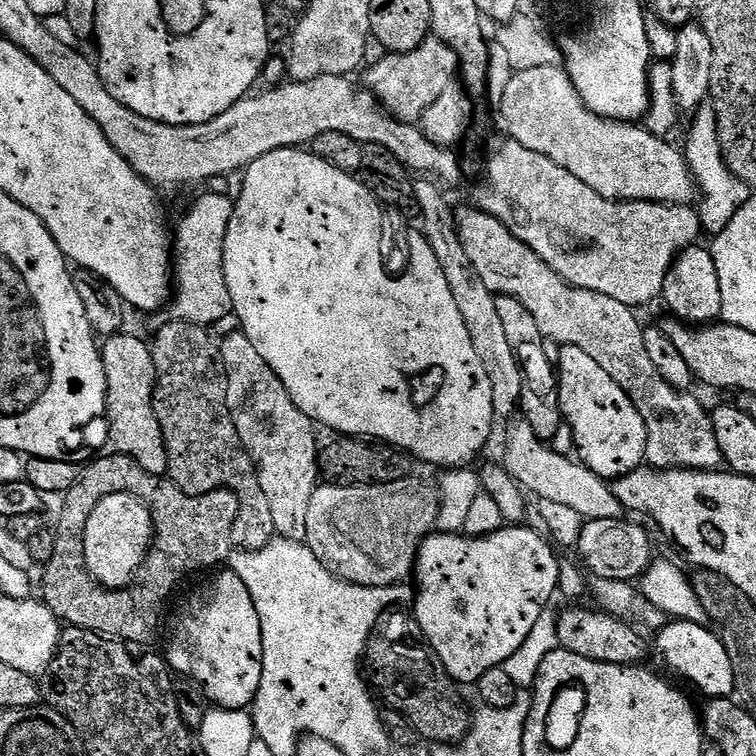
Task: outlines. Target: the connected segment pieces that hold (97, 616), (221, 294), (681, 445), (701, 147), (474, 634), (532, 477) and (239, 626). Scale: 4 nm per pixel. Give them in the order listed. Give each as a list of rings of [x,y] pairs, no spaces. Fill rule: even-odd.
[[[104,454],[85,468],[88,469],[77,475],[72,489],[62,496],[64,505],[56,524],[56,541],[52,544],[52,557],[44,568],[43,603],[65,625],[97,632],[99,636],[119,640],[128,646],[148,644],[160,628],[160,619],[172,591],[187,576],[203,568],[219,569],[232,555],[232,531],[240,503],[236,495],[225,488],[201,496],[186,494],[172,479],[142,470],[131,456]],[[115,492],[136,496],[145,504],[152,515],[154,535],[148,556],[132,583],[126,588],[109,590],[91,579],[85,569],[84,531],[98,502]]]
[[[208,192],[197,198],[180,229],[177,227],[174,232],[174,295],[167,305],[167,315],[174,320],[212,327],[213,335],[218,338],[242,330],[241,320],[232,311],[224,264],[226,230],[230,226],[233,203],[231,195]]]
[[[477,207],[459,209],[456,212],[456,229],[462,238],[466,258],[470,258],[470,266],[474,266],[474,274],[482,278],[482,286],[486,286],[486,290],[496,296],[509,296],[522,302],[522,306],[526,306],[526,310],[534,314],[534,322],[538,322],[538,330],[544,335],[545,341],[553,340],[556,346],[578,346],[578,350],[590,354],[590,358],[594,358],[594,362],[598,362],[598,366],[602,366],[602,370],[606,370],[606,374],[610,374],[610,378],[614,378],[614,382],[622,386],[622,390],[634,402],[638,414],[642,414],[642,422],[648,431],[644,458],[653,469],[711,472],[724,464],[724,455],[714,434],[709,409],[704,409],[694,397],[688,396],[692,394],[687,391],[670,386],[670,382],[666,382],[666,378],[662,378],[662,374],[654,370],[654,362],[650,362],[646,354],[644,328],[636,321],[637,313],[633,309],[622,302],[614,302],[614,298],[606,298],[606,294],[570,286],[557,272],[550,270],[550,266],[546,266],[546,262],[542,262],[542,258],[538,258],[538,254],[534,254],[530,246],[514,238],[514,234],[510,234],[507,226],[498,222],[496,216],[482,212]]]
[[[710,104],[701,105],[693,115],[693,122],[688,132],[684,153],[687,158],[688,168],[697,183],[701,196],[697,207],[700,225],[703,231],[710,236],[715,236],[726,230],[730,219],[752,198],[752,193],[745,183],[737,179],[724,160],[723,148],[718,138],[717,114]]]
[[[501,526],[498,531],[489,536],[466,536],[457,534],[451,536],[448,532],[437,531],[435,534],[428,536],[416,549],[416,567],[414,569],[414,620],[422,631],[428,635],[428,640],[436,644],[436,652],[440,655],[440,660],[444,663],[443,671],[456,681],[457,685],[468,686],[475,685],[486,670],[494,670],[501,666],[507,665],[513,654],[519,650],[524,642],[530,637],[530,630],[534,629],[535,623],[538,622],[542,614],[549,611],[552,595],[557,595],[557,584],[559,582],[559,570],[561,561],[556,558],[557,549],[545,537],[539,536],[534,530],[527,526]]]
[[[516,418],[509,424],[512,425],[509,426],[508,437],[504,440],[502,463],[510,478],[514,478],[514,482],[525,493],[531,494],[537,501],[545,499],[565,505],[580,514],[584,522],[594,519],[618,520],[625,515],[625,508],[619,504],[609,481],[603,480],[575,459],[567,460],[562,453],[555,452],[551,443],[540,440],[538,434],[534,434],[527,420]]]
[[[220,570],[213,576],[216,577],[209,584],[202,585],[185,602],[168,640],[166,663],[173,673],[198,685],[215,707],[244,710],[251,705],[262,682],[262,622],[258,618],[254,598],[250,598],[250,590],[246,590],[246,582],[242,582],[238,574]]]

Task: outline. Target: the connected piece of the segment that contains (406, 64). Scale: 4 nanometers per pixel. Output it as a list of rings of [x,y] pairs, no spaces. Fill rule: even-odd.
[[[429,38],[423,40],[412,52],[384,54],[384,57],[365,74],[362,84],[369,92],[375,94],[377,102],[395,120],[416,124],[426,114],[426,110],[438,101],[442,92],[454,84],[457,76],[458,65],[454,50],[450,50],[446,42]]]

